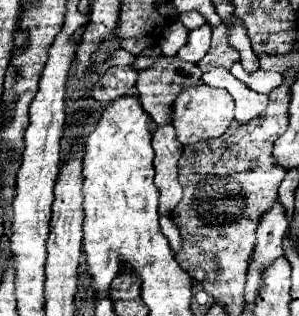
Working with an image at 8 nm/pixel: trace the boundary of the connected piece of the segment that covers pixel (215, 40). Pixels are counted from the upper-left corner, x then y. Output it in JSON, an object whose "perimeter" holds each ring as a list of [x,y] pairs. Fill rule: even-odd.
{"perimeter":[[[224,24],[216,26],[214,32],[212,32],[212,46],[210,46],[208,54],[198,62],[200,70],[210,70],[210,68],[216,68],[216,66],[230,68],[236,60],[238,60],[238,52],[228,46],[226,26]]]}

